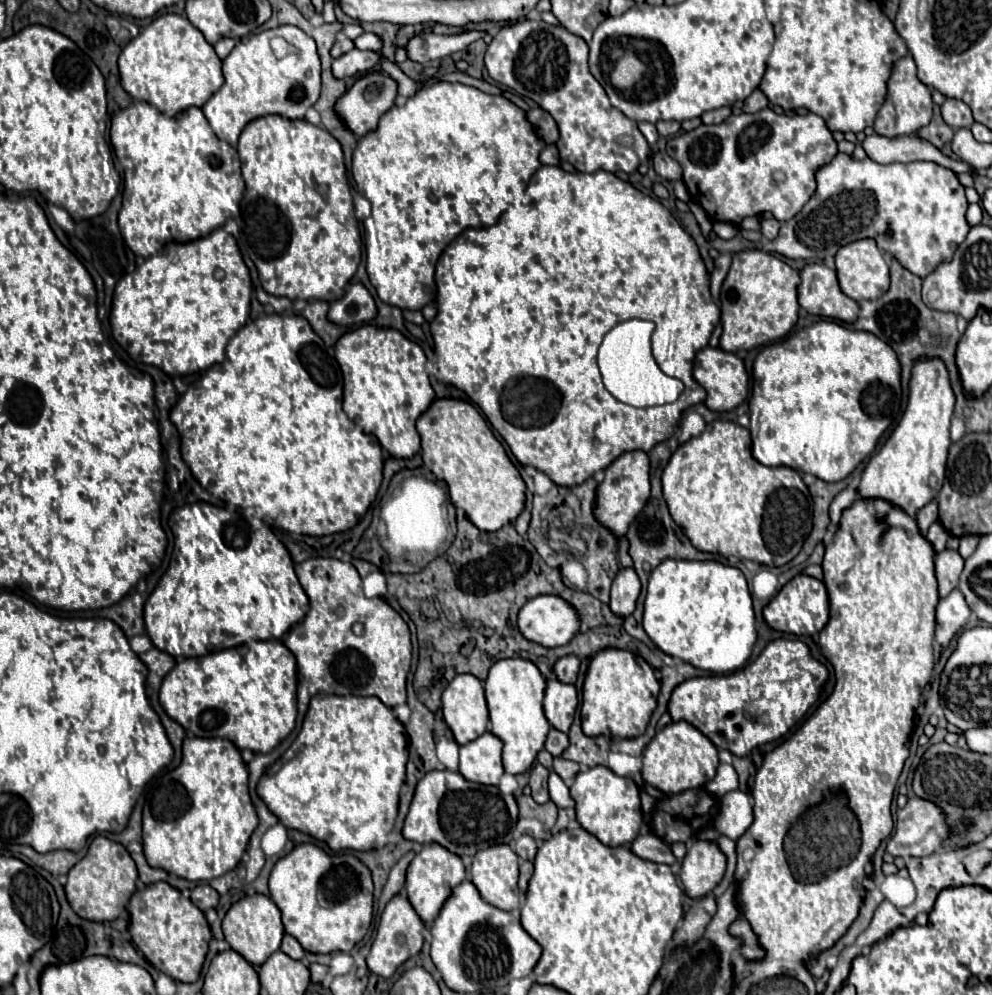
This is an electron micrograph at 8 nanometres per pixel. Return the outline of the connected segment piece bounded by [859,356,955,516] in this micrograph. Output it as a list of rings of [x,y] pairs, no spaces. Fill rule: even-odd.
[[[919,356],[911,368],[907,408],[887,442],[881,446],[879,452],[871,456],[859,484],[859,496],[885,498],[911,516],[915,516],[921,506],[933,500],[945,478],[947,450],[951,444],[949,424],[953,416],[953,406],[955,394],[945,362],[941,358]],[[931,478],[935,478],[937,484],[931,484]]]

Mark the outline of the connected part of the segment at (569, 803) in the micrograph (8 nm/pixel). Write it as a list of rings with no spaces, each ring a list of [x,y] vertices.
[[[551,772],[551,776],[549,776],[549,794],[551,794],[551,800],[553,800],[559,808],[573,808],[573,806],[575,806],[573,798],[571,798],[571,794],[569,794],[567,784],[565,784],[555,772]]]

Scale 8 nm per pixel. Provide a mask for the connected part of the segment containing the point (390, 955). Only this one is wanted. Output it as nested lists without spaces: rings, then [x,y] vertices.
[[[393,898],[393,902],[389,902],[389,906],[385,908],[385,912],[381,914],[381,922],[377,928],[377,936],[375,942],[367,954],[367,966],[373,974],[389,978],[395,974],[395,970],[411,956],[419,954],[421,946],[423,946],[423,936],[421,936],[421,928],[423,922],[417,916],[417,912],[413,910],[413,906],[409,906],[407,898]]]

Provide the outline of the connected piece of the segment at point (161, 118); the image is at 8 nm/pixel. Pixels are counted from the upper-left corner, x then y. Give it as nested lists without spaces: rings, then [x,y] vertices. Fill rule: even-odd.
[[[133,102],[111,117],[109,141],[115,156],[123,168],[122,208],[119,212],[119,228],[127,246],[143,258],[157,254],[169,242],[193,242],[215,228],[221,228],[225,220],[241,215],[240,202],[245,182],[241,176],[241,162],[235,148],[221,142],[201,108],[187,108],[177,116],[165,116],[155,106],[145,102]]]

